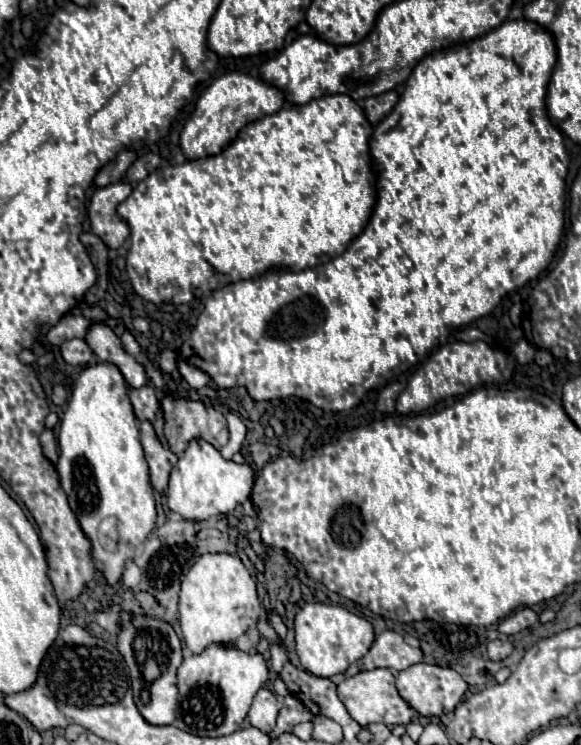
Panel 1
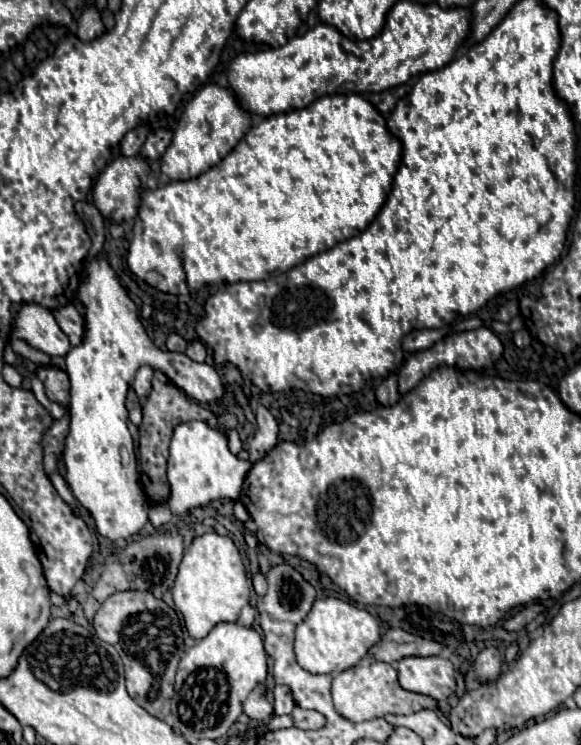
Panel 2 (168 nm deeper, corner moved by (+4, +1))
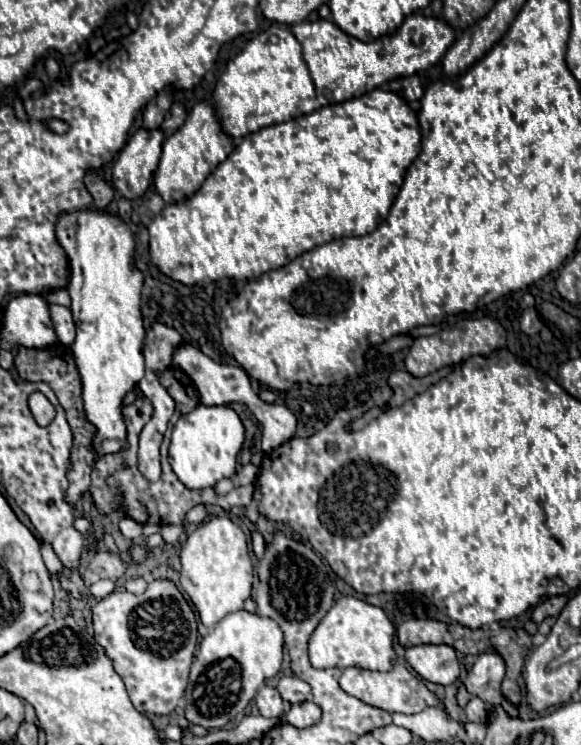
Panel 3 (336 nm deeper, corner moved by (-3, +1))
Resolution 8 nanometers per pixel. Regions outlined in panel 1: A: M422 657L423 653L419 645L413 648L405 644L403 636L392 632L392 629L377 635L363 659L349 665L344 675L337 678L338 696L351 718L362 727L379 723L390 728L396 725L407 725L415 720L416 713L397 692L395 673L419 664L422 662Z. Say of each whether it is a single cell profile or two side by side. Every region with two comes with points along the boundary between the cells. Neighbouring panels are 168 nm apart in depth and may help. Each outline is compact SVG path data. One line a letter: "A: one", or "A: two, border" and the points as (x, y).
A: two, border (395, 672), (386, 667), (374, 667), (372, 669), (359, 670), (348, 677), (343, 676)

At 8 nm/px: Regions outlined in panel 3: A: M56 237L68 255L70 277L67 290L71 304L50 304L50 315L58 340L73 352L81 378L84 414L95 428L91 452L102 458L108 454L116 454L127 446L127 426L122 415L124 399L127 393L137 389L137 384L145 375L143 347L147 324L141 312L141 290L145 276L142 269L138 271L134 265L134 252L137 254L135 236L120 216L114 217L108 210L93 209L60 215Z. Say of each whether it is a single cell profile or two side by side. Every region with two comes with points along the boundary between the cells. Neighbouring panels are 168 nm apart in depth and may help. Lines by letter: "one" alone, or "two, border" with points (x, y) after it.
A: two, border (69, 306), (75, 324), (75, 336), (70, 347)

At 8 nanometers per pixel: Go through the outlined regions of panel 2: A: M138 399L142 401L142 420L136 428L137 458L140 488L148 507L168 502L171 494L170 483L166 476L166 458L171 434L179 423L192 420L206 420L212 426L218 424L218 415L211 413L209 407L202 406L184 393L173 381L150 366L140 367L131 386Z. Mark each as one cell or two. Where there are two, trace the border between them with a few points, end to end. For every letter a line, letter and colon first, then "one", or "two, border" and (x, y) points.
A: two, border (155, 371), (151, 379), (151, 390), (143, 401)

